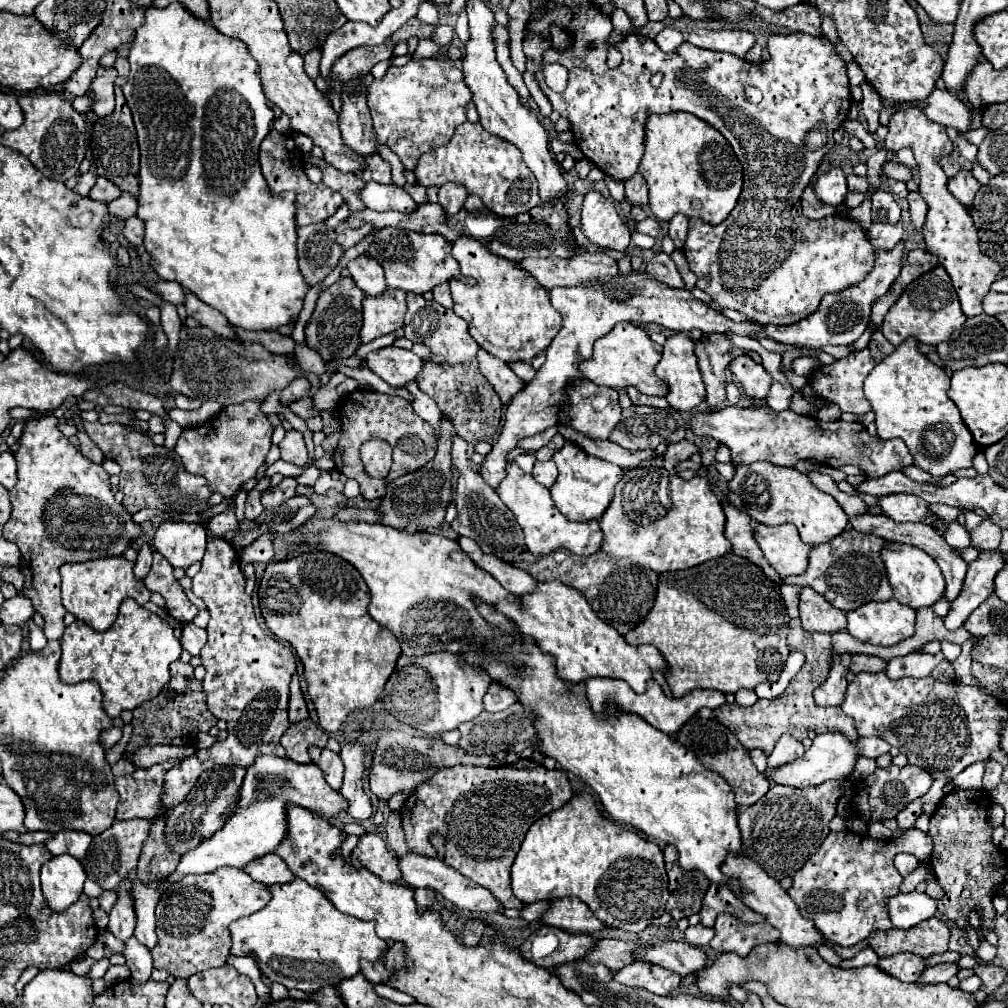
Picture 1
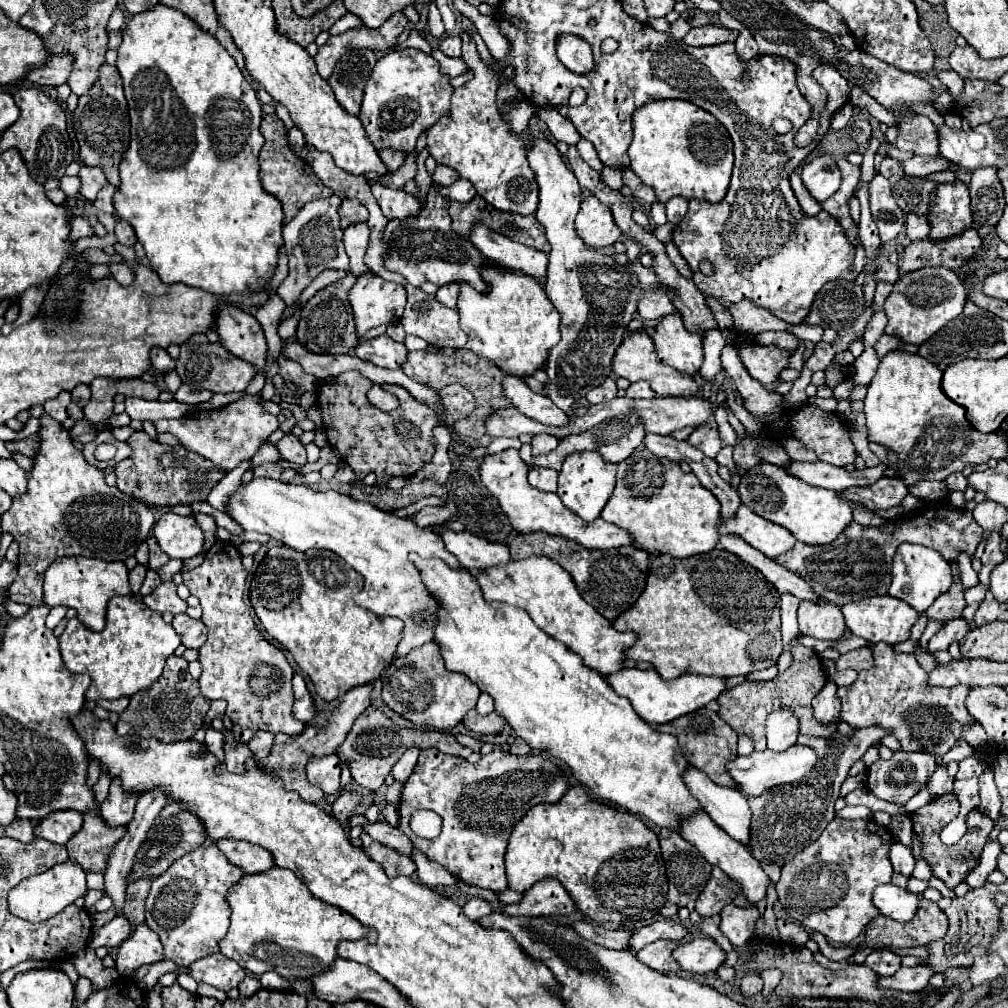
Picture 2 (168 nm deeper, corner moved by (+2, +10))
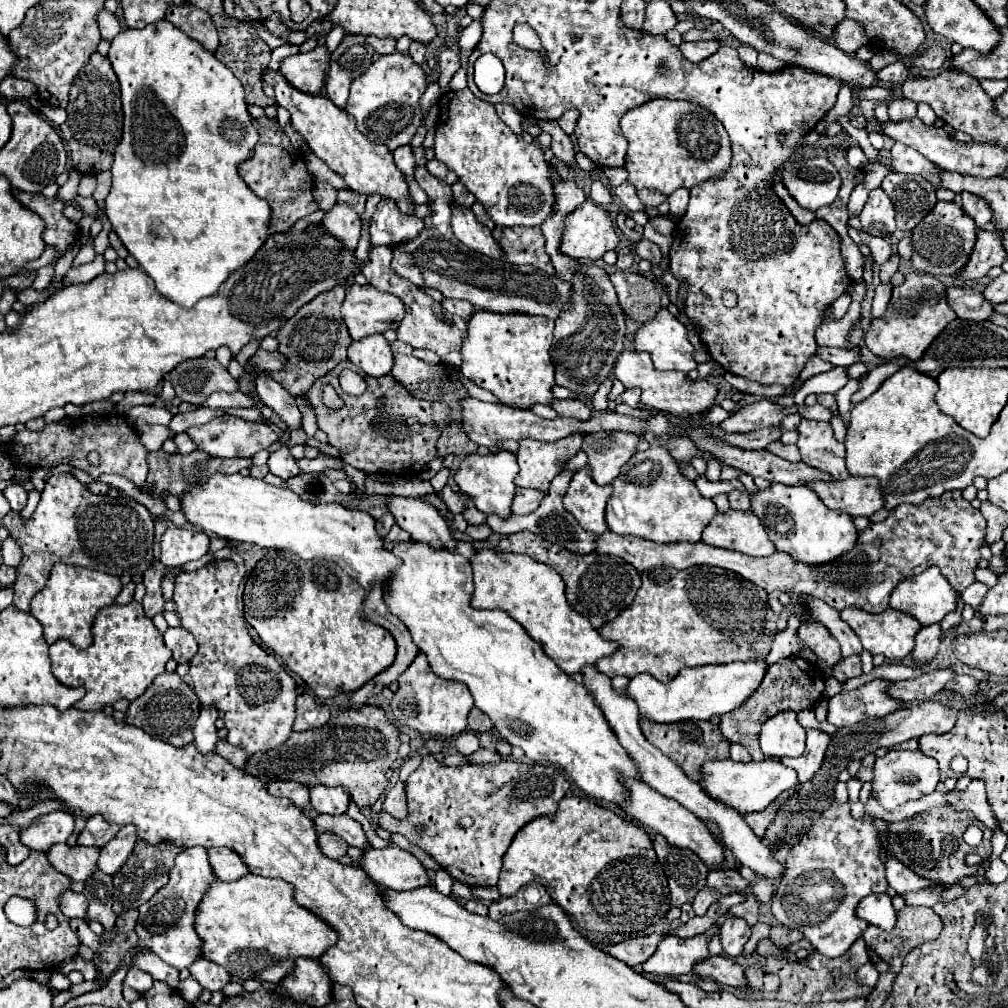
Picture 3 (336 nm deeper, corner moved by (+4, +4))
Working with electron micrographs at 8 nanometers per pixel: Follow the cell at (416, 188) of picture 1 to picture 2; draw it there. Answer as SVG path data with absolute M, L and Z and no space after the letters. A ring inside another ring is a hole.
M456 180L452 186L444 188L444 194L450 198L450 200L456 200L456 202L468 202L476 196L476 190L474 186L468 182L468 180Z

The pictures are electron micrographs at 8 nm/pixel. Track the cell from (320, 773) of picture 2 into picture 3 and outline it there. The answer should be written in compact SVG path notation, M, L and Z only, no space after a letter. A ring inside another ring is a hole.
M316 784L310 788L310 802L320 814L344 814L348 808L350 794L342 788L330 788L324 784Z

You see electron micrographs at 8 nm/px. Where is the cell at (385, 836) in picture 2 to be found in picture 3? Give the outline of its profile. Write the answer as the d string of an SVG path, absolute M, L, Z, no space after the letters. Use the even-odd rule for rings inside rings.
M320 814L318 818L314 818L314 824L316 824L316 830L318 832L324 832L324 830L330 830L330 832L336 832L338 836L342 836L350 846L358 846L358 848L368 848L368 838L366 838L366 832L362 830L362 826L348 818L346 814L342 816L328 816L328 814Z

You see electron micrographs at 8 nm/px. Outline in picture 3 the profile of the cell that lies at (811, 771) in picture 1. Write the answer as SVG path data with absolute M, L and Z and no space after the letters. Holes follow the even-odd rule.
M764 758L762 762L748 762L740 764L734 760L720 760L720 762L708 762L702 766L704 780L700 782L702 788L716 800L722 800L724 804L736 808L738 812L750 814L764 810L770 802L774 802L782 792L792 790L798 786L798 776L792 768L784 766L780 760Z

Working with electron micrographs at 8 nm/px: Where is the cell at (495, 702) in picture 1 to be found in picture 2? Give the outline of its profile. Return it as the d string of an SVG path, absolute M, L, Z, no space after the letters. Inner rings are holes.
M480 694L480 698L478 698L478 704L476 704L476 712L478 714L482 714L482 716L486 716L486 714L490 714L490 712L494 712L494 700L488 696L488 694Z

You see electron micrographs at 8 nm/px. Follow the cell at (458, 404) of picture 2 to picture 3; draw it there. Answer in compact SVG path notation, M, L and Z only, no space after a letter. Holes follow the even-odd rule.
M348 360L340 362L340 366L316 380L316 384L312 384L306 394L316 412L318 428L328 434L328 444L338 448L340 458L346 464L364 470L366 474L382 474L386 478L412 478L420 474L424 466L436 458L436 440L440 438L442 430L452 424L452 410L444 402L428 402L414 398L390 374L382 378L364 376L364 380L368 382L368 390L362 396L348 396L338 384L338 376L344 368L354 366ZM326 384L330 384L344 400L342 408L332 410L322 402L322 388ZM380 396L386 398L384 406L376 406Z

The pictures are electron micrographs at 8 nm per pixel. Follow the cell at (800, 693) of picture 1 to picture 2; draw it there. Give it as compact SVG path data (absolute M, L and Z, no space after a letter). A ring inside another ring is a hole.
M794 646L792 648L792 664L778 674L774 680L770 682L744 682L732 690L726 690L726 694L722 694L722 698L718 698L720 704L720 712L718 716L732 726L738 734L746 734L756 746L756 750L766 750L766 738L764 738L764 722L768 718L770 712L774 710L792 710L798 720L800 720L800 732L806 736L826 736L836 732L836 726L820 726L820 722L814 722L812 716L812 700L814 696L824 688L824 684L828 682L824 670L822 670L822 662L818 658L818 654L810 648L804 646Z

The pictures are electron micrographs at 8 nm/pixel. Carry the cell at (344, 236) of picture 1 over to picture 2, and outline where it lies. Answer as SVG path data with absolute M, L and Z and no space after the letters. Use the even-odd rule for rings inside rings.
M342 200L340 206L340 218L342 218L342 228L350 226L350 224L358 224L358 222L366 222L368 218L368 210L364 204L360 204L358 200Z

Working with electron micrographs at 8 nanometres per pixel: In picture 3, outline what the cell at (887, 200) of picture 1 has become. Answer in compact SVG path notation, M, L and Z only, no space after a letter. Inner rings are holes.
M876 188L870 192L864 210L860 212L860 222L862 230L872 234L872 236L890 236L896 230L896 220L894 220L894 206L888 200L886 192L882 188Z

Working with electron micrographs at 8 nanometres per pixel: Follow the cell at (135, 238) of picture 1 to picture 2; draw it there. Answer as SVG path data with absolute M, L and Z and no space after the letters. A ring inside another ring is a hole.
M118 220L118 224L116 224L116 240L124 246L134 246L136 244L134 230L124 220Z

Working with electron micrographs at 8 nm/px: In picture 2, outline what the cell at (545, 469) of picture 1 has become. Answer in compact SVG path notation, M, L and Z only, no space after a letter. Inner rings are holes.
M534 466L528 472L528 482L532 488L542 490L542 492L556 492L558 486L558 472L556 470L546 470L540 466Z

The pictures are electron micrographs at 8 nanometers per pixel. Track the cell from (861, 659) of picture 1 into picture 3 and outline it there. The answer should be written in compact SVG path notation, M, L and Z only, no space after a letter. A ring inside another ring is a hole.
M850 656L850 658L842 658L840 664L836 664L836 668L832 668L832 676L836 680L848 680L854 676L862 674L862 662L860 656Z

